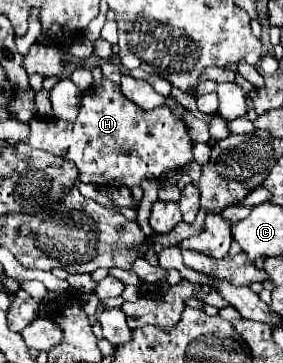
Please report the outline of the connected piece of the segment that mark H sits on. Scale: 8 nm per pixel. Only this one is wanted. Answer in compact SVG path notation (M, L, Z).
M103 79L101 87L91 87L89 91L85 91L85 103L79 109L79 117L75 123L59 119L45 121L35 117L29 125L31 125L31 137L27 143L35 149L43 149L57 157L73 161L79 167L79 181L83 183L93 183L103 187L119 187L119 185L133 187L141 185L141 181L145 179L159 179L165 171L181 169L193 161L193 143L189 139L187 127L181 117L175 117L175 113L167 105L161 105L153 111L143 111L129 99L123 99L119 87L115 87L107 79Z

